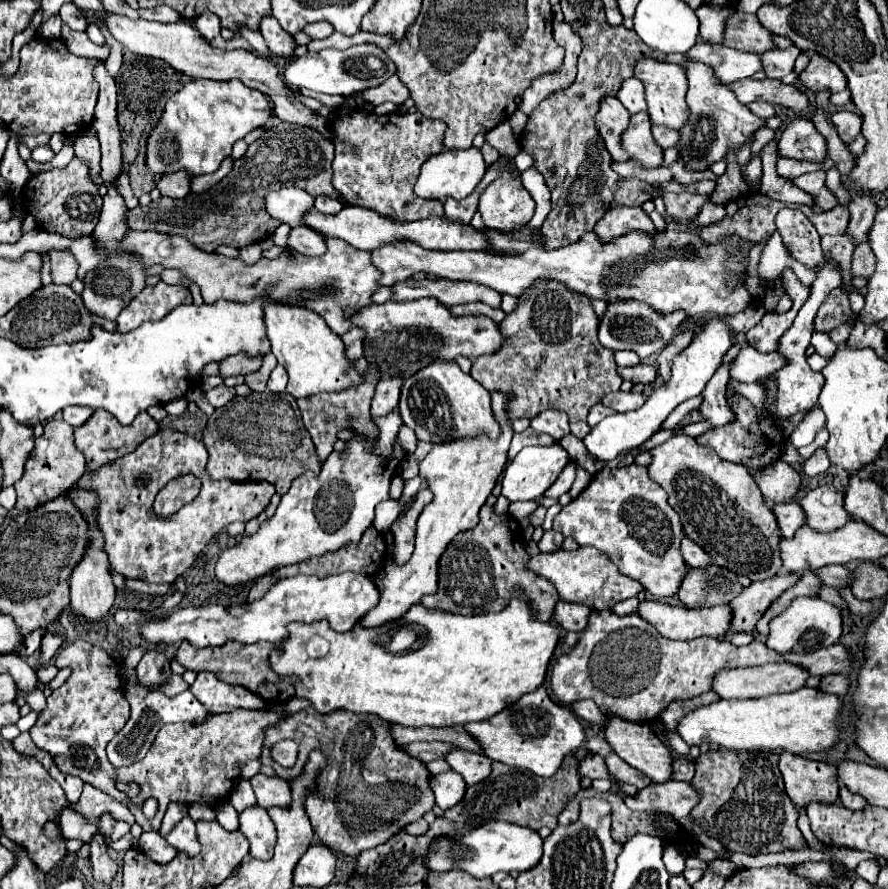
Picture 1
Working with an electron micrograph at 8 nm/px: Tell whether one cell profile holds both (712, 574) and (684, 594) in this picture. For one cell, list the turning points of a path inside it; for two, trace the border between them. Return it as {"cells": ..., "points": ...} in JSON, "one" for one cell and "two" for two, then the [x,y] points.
{"cells":"one","points":[[697,586]]}

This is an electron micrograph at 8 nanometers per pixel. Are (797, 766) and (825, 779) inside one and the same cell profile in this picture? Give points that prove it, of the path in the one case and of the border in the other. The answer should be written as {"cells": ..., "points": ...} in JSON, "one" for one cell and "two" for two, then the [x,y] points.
{"cells":"one","points":[[811,774]]}

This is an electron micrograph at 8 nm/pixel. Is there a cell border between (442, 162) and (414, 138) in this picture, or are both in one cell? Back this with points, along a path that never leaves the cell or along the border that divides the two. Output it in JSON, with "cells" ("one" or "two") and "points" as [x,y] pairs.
{"cells":"two","points":[[444,149],[441,153],[434,154],[425,161],[414,186],[414,192],[424,200],[441,200],[444,202]]}

